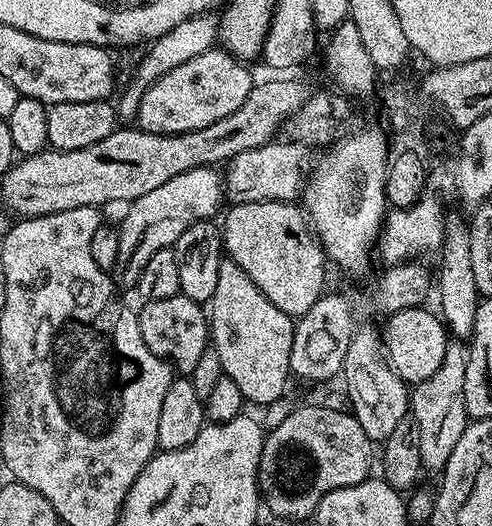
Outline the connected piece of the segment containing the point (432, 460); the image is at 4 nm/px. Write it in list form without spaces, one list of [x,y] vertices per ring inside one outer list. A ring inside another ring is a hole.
[[[448,364],[439,367],[436,375],[422,381],[411,393],[411,417],[415,422],[415,452],[422,470],[430,469],[434,475],[444,470],[447,459],[451,459],[451,451],[455,451],[455,443],[459,443],[459,435],[463,435],[471,418],[465,409],[463,391],[464,368],[449,369]]]

